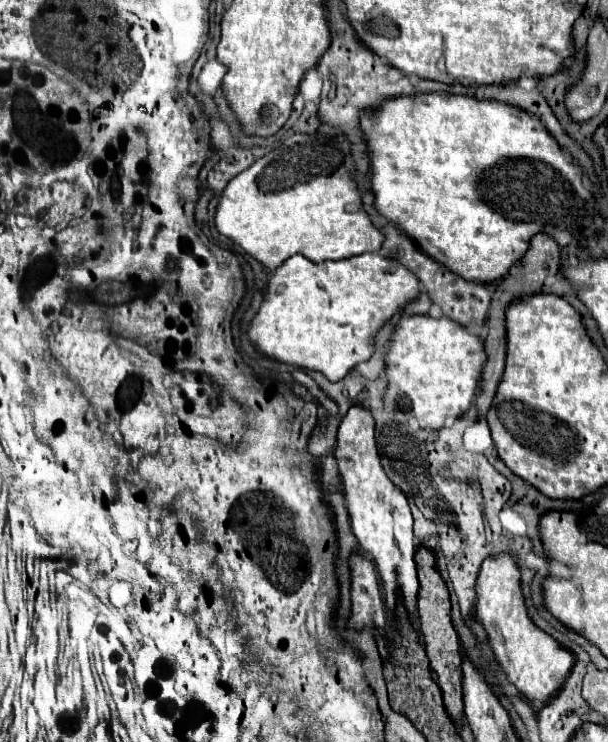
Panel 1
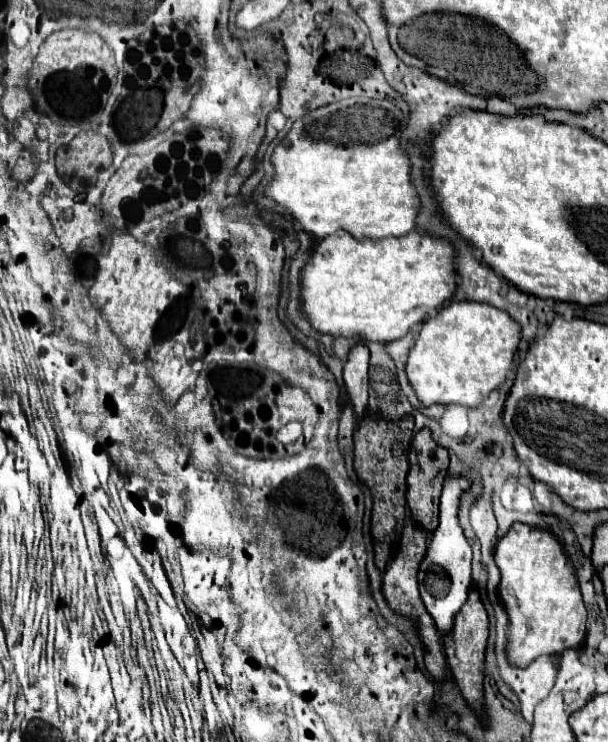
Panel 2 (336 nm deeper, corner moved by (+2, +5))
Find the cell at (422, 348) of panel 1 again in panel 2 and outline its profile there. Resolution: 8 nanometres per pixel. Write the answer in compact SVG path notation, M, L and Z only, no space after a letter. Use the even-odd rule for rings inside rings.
M455 300L445 308L441 308L435 314L435 318L429 318L423 324L421 334L415 346L411 348L407 360L409 382L425 406L461 404L467 408L475 408L481 404L483 398L487 398L495 388L499 388L505 382L507 374L511 372L519 340L521 340L521 326L509 314L501 312L499 308L493 308L491 304Z

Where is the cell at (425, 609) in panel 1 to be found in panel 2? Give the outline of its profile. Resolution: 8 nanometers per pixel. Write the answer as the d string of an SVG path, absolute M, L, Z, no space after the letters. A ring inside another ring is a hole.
M421 428L419 432L415 432L415 436L411 440L411 446L409 446L407 506L411 510L413 522L417 522L427 532L433 532L437 528L437 522L439 522L439 496L441 496L441 488L443 488L443 482L445 482L445 476L447 476L447 468L449 468L447 448L439 446L431 438L429 428Z

